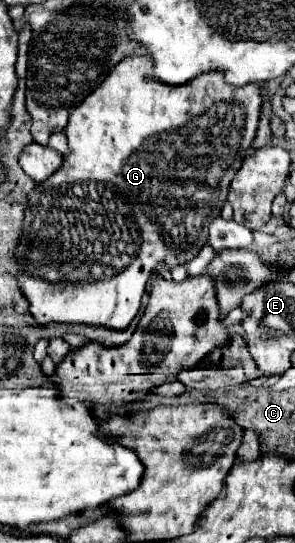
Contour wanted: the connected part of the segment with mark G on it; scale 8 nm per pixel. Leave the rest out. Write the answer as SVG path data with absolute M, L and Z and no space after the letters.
M132 55L128 59L122 59L114 67L112 75L108 75L108 79L102 83L102 87L92 91L92 95L88 95L88 99L84 99L84 103L80 103L76 111L72 111L68 121L68 131L64 131L70 145L70 153L64 157L64 165L44 183L40 183L36 191L32 191L32 195L28 195L28 209L26 209L16 257L20 263L18 281L22 287L22 293L30 301L30 313L34 315L36 323L40 325L88 323L88 325L104 325L110 329L126 329L140 309L140 299L144 295L146 281L150 273L156 269L156 263L166 261L168 267L174 267L174 265L192 261L198 255L198 251L206 245L208 223L212 223L212 219L220 213L228 195L230 179L240 169L240 163L248 155L250 145L256 137L262 101L264 101L262 85L248 83L244 87L234 87L226 83L222 71L202 73L184 85L166 85L152 77L152 59L148 55L140 55L140 57Z

